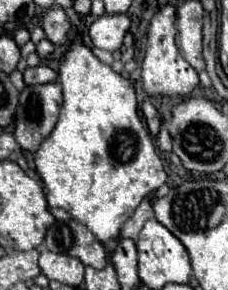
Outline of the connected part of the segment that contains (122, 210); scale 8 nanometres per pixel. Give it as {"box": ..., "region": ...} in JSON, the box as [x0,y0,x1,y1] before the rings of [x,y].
{"box":[35,31,167,243],"region":[[[75,31],[59,65],[63,107],[51,135],[35,153],[35,169],[47,187],[47,203],[69,211],[103,243],[119,237],[125,219],[143,197],[167,181],[153,137],[143,125],[129,79],[101,63]]]}

